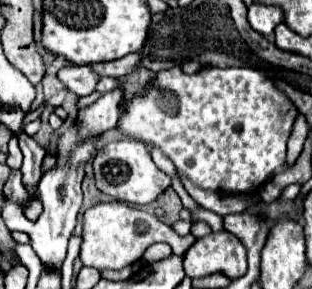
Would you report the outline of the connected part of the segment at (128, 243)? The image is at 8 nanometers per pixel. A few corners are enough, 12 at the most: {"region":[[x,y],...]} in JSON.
{"region":[[124,203],[84,211],[80,261],[124,269],[164,241],[196,241]]}

